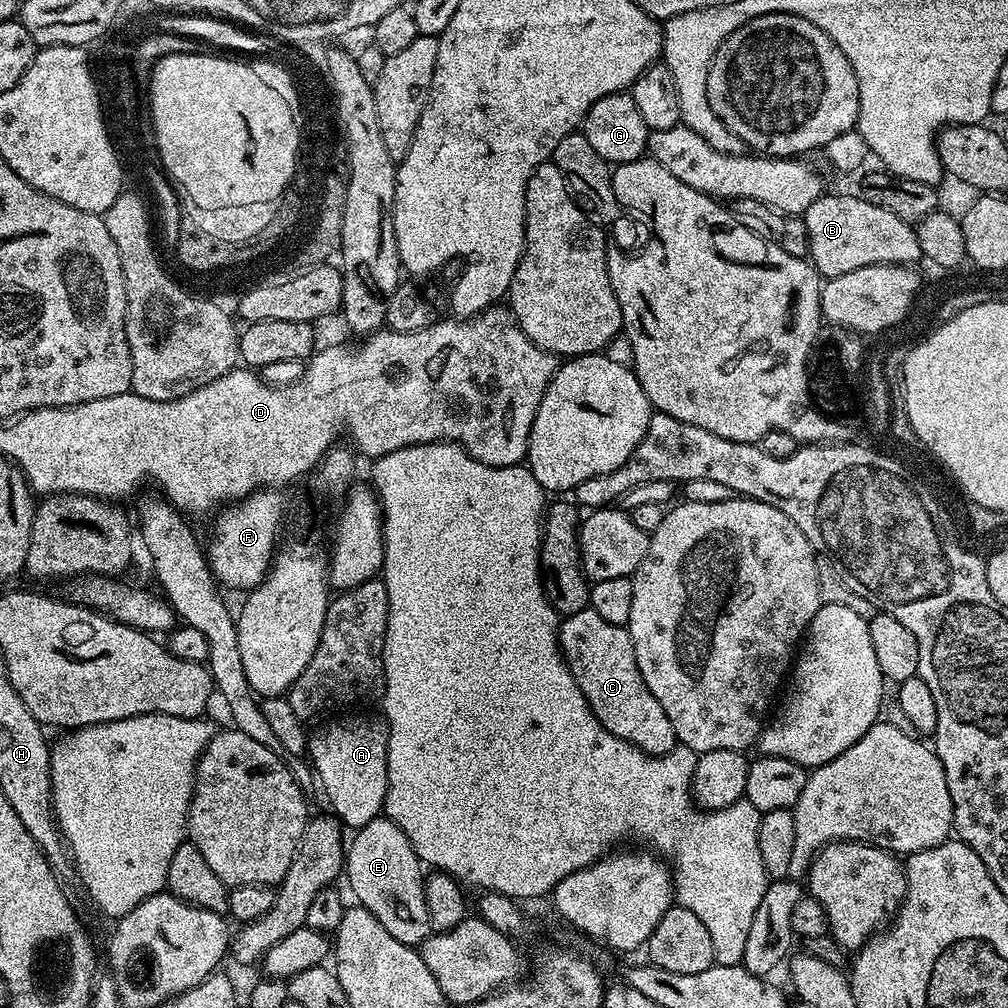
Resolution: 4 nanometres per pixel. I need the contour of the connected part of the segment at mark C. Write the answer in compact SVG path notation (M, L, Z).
M590 606L583 608L581 612L561 619L560 651L590 710L610 734L641 748L648 756L664 756L677 747L674 726L670 726L666 710L658 706L658 698L654 698L646 682L642 682L634 658L634 642L625 625L606 622L606 618Z

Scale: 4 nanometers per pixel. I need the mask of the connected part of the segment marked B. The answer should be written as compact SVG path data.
M822 194L802 214L805 234L808 237L808 253L810 263L821 277L831 278L850 274L850 270L858 270L871 264L894 264L897 262L916 262L921 259L920 247L915 229L909 221L890 214L890 210L882 210L882 206L874 206L866 202L858 194L852 196L828 196Z

